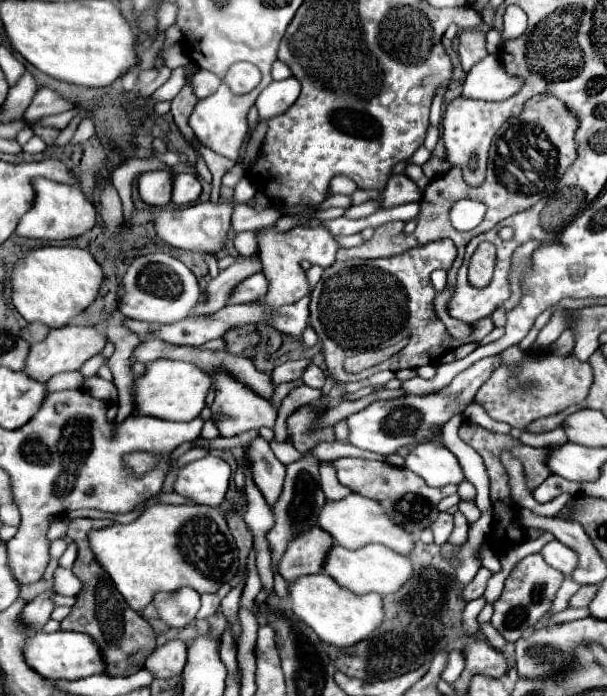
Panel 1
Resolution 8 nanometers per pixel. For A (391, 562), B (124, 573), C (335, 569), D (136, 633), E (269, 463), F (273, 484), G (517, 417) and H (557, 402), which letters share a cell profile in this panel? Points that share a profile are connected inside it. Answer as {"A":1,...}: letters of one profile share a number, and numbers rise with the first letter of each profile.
{"A":1,"B":2,"C":1,"D":3,"E":4,"F":4,"G":5,"H":5}

